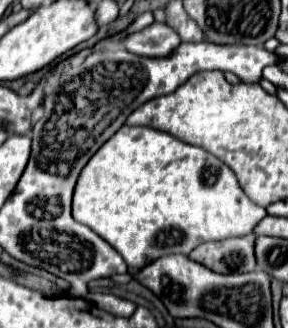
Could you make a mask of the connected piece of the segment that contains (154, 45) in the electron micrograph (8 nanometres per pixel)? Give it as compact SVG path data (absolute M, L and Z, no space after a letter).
M153 23L147 29L123 39L127 51L141 57L169 57L179 45L181 37L167 23Z

